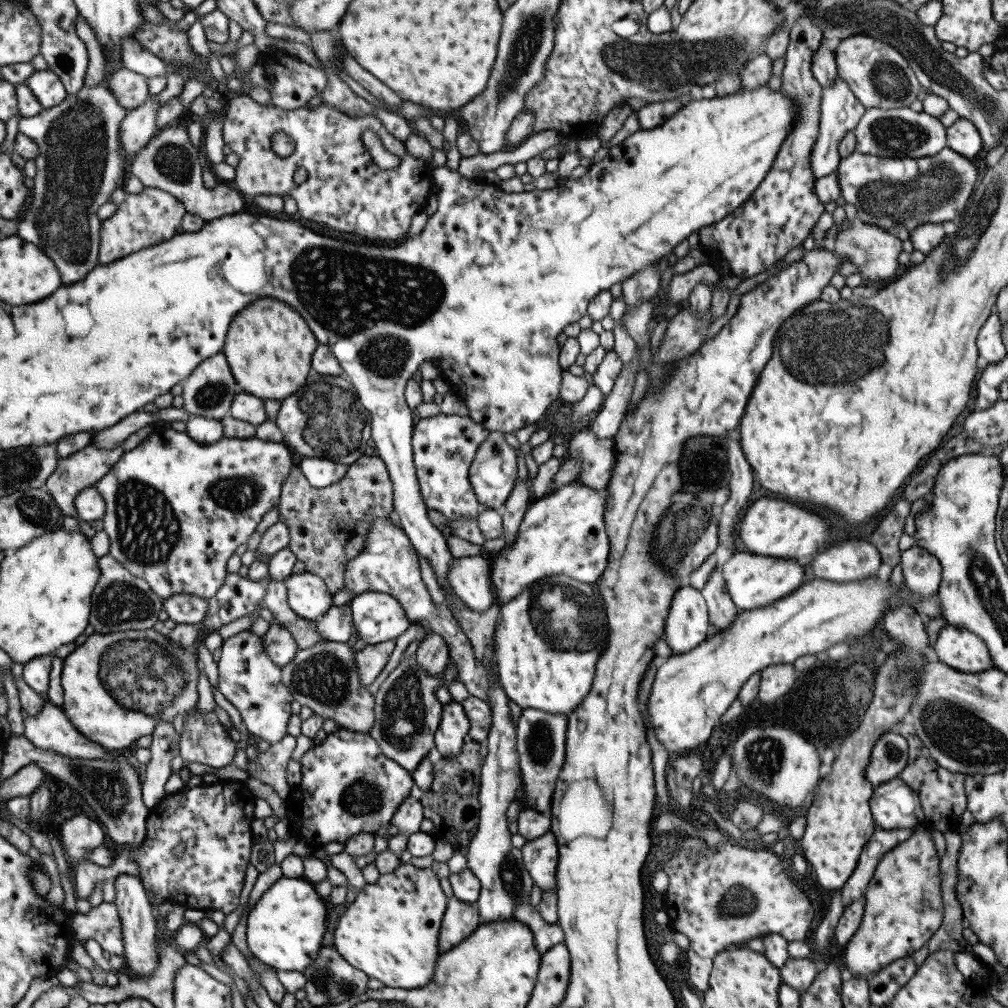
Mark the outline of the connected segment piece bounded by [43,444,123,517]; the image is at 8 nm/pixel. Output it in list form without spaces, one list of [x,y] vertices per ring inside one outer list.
[[[88,444],[80,450],[62,459],[57,459],[54,471],[47,477],[43,484],[43,489],[49,493],[49,496],[56,502],[57,508],[64,514],[75,516],[74,498],[84,488],[93,486],[97,480],[104,476],[109,467],[117,462],[117,459],[123,454],[121,444],[115,448],[101,449]]]

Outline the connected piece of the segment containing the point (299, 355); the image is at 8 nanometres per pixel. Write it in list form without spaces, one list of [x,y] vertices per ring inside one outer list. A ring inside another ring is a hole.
[[[263,298],[255,300],[232,318],[220,352],[225,355],[240,392],[263,402],[282,402],[305,384],[307,375],[312,371],[310,360],[316,344],[313,334],[299,314],[285,303]]]

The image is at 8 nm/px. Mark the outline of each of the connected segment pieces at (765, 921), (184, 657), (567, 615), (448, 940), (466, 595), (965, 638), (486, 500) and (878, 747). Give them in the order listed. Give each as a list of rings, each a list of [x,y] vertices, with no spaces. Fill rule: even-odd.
[[[685,836],[677,855],[663,864],[662,870],[667,875],[668,886],[663,898],[660,899],[660,904],[667,914],[667,926],[690,940],[689,948],[685,950],[689,966],[687,978],[697,990],[707,988],[711,960],[718,952],[735,947],[743,940],[767,935],[779,935],[787,941],[802,941],[805,938],[813,920],[813,908],[805,894],[787,878],[778,857],[763,847],[751,848],[731,841],[709,847],[700,837]],[[689,868],[693,868],[697,876],[689,876]]]
[[[153,627],[109,634],[93,632],[87,638],[81,638],[76,647],[63,659],[60,672],[60,708],[67,720],[87,740],[105,750],[123,753],[137,738],[150,736],[159,721],[171,722],[177,714],[187,716],[196,709],[198,665],[199,661],[191,647],[187,650],[181,648],[167,638],[165,631],[155,631]]]
[[[563,574],[546,576],[537,584],[525,587],[513,600],[498,606],[498,618],[492,634],[495,672],[502,691],[521,709],[536,708],[551,714],[569,714],[589,692],[595,663],[605,645],[605,611],[595,584],[569,581]]]
[[[455,897],[446,898],[445,915],[441,919],[438,934],[438,956],[459,944],[480,923],[475,904]]]
[[[480,555],[451,559],[446,579],[452,593],[470,609],[483,612],[492,604],[490,559]]]
[[[943,625],[931,646],[938,661],[957,672],[975,674],[993,666],[985,644],[966,628]]]
[[[490,431],[487,438],[477,447],[469,465],[468,479],[475,498],[482,508],[497,509],[506,501],[517,480],[516,450],[505,443],[503,432]]]
[[[887,731],[871,749],[865,779],[876,787],[897,777],[907,763],[907,741],[897,732]]]

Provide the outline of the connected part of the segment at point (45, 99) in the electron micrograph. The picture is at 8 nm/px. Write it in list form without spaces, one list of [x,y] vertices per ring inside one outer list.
[[[49,70],[34,71],[23,84],[29,88],[42,108],[59,104],[67,95],[62,82]]]

